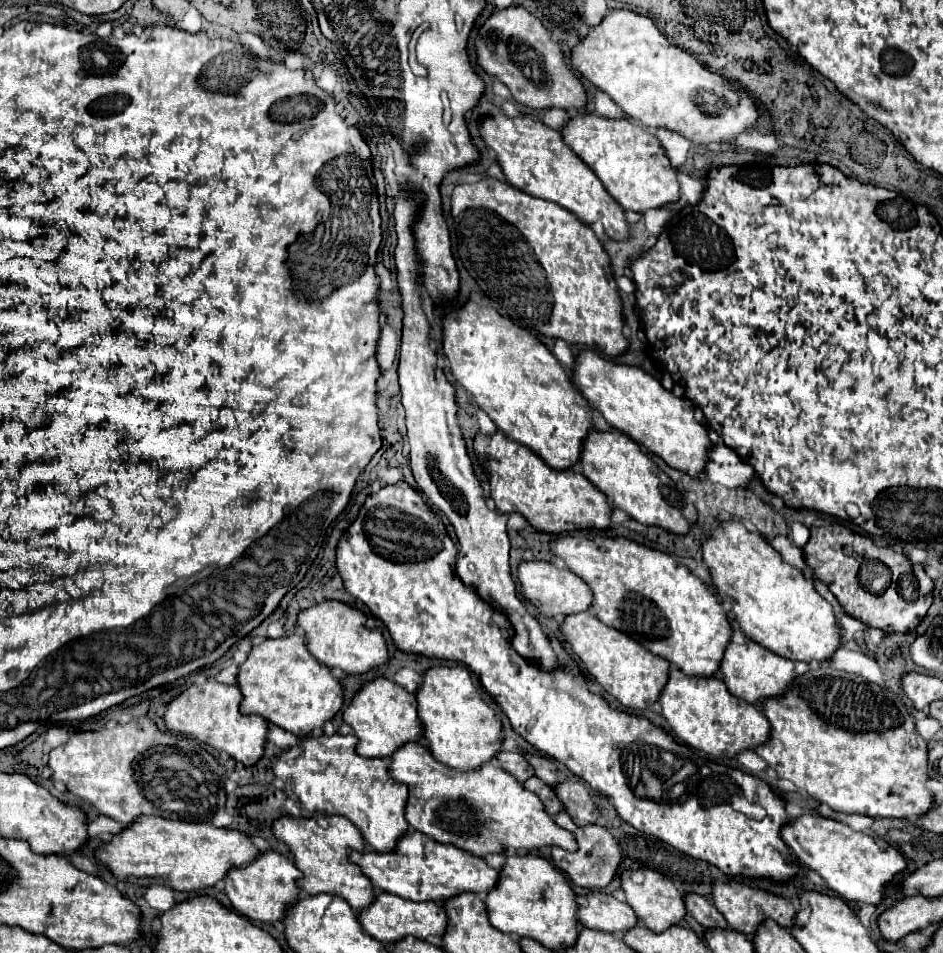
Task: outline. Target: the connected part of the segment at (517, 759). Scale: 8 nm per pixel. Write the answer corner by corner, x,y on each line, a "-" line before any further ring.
499,752
497,758
499,766
503,770
507,770
513,778
517,778
517,782
525,782
527,778
533,776
533,768
529,766
529,762
519,754
519,752

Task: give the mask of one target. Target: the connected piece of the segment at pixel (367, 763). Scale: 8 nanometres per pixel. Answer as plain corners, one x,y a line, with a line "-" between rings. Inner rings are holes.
333,734
333,736
303,736
301,738
301,746
293,746
289,750
285,750
283,754
295,754
295,758
291,760
291,768
289,768
289,780
285,782
287,792
289,786
293,788
293,794
297,796
297,800
301,802
301,806
313,814
341,814
345,818
349,818
359,830
363,840
377,852
387,852
395,848
397,838
401,838
409,824
405,820
405,802
407,802
407,786
391,780
387,774
387,762
383,758
361,758
355,752
355,744
357,744
357,736
349,734

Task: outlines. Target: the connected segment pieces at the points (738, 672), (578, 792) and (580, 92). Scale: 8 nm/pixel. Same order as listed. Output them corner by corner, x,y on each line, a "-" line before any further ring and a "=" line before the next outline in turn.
747,640
745,644
735,644
729,642
719,666
719,676
727,684
729,692
737,698
743,698
749,704
757,704
763,698
771,696
781,696
789,682
795,678
793,670
793,660
781,658
779,654
773,654
771,650
765,650
765,646
=
565,780
565,782
559,782
557,786
553,786
553,790
577,826
597,822
597,818
599,818
597,804
591,798
591,794
583,782
=
521,6
495,10
479,28
475,36
477,64
491,76
509,86
513,98
529,108
583,108
585,88
581,80
565,66
557,42
551,40
549,30

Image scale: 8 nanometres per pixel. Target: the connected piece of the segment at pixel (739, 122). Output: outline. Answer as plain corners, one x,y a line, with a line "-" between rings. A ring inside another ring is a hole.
611,10
611,14
607,14
601,24
591,26
587,36
583,36
579,44
571,48
571,68
587,78
595,88
609,94
627,116
639,120
643,126
665,126
697,144
731,140
743,130
751,128
757,120
755,104
745,90
733,88
719,72
709,70
685,50
669,44
669,40
657,30
649,16
633,10

